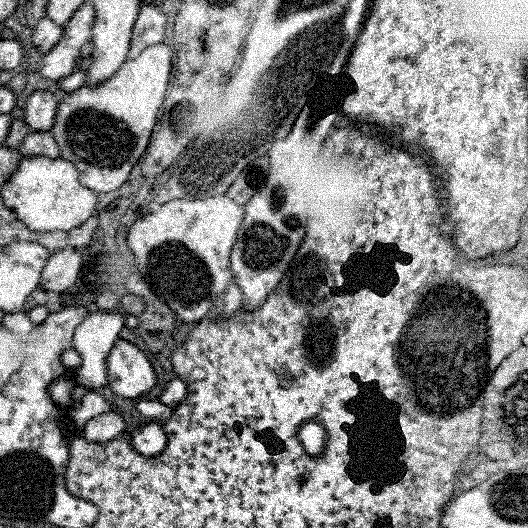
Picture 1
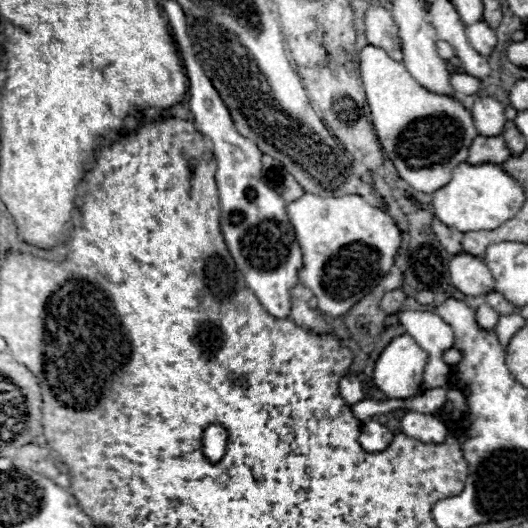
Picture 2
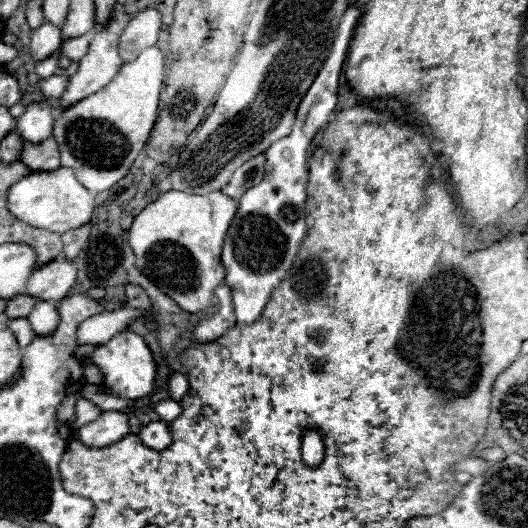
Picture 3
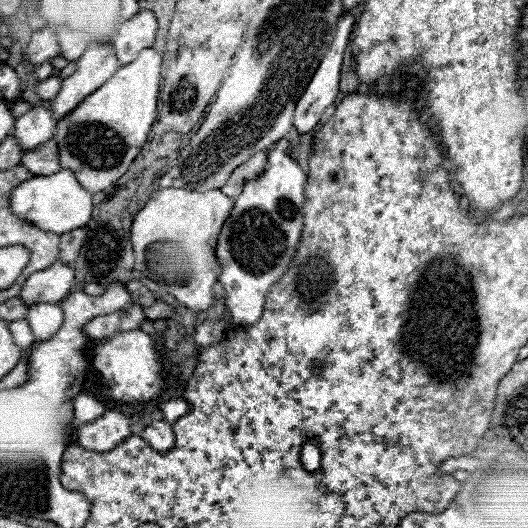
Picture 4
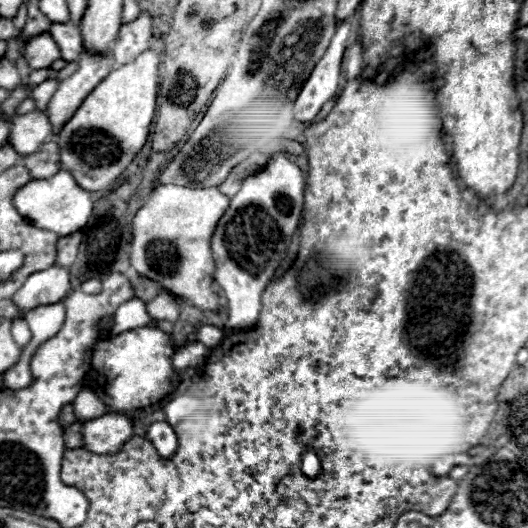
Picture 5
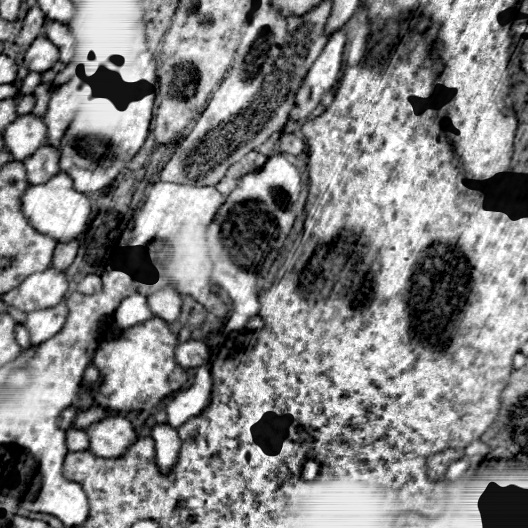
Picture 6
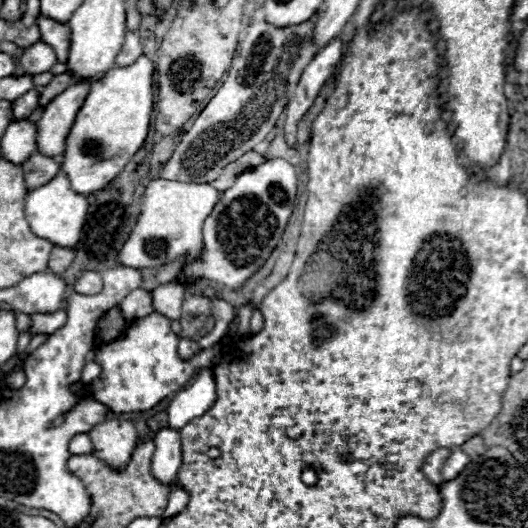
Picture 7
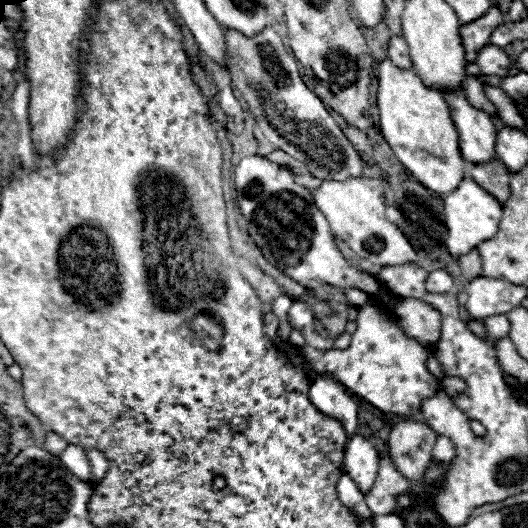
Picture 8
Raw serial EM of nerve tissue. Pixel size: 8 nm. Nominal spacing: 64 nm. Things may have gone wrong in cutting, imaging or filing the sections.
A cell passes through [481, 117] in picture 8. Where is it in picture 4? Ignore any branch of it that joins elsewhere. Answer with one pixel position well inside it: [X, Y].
[99, 62]

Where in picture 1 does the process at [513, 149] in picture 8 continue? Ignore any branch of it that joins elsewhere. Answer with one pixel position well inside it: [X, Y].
[40, 113]

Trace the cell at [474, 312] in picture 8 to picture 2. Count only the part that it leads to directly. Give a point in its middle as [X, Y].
[469, 276]

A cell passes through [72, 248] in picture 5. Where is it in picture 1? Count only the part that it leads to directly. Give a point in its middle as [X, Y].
[79, 238]

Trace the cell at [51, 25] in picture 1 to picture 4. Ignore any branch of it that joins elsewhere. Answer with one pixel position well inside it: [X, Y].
[44, 47]

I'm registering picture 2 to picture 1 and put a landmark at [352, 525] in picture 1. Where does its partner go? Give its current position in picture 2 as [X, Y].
[175, 525]

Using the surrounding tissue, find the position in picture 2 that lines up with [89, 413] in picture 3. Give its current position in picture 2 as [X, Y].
[438, 413]

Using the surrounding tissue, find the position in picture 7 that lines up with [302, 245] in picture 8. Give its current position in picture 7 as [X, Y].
[225, 245]

